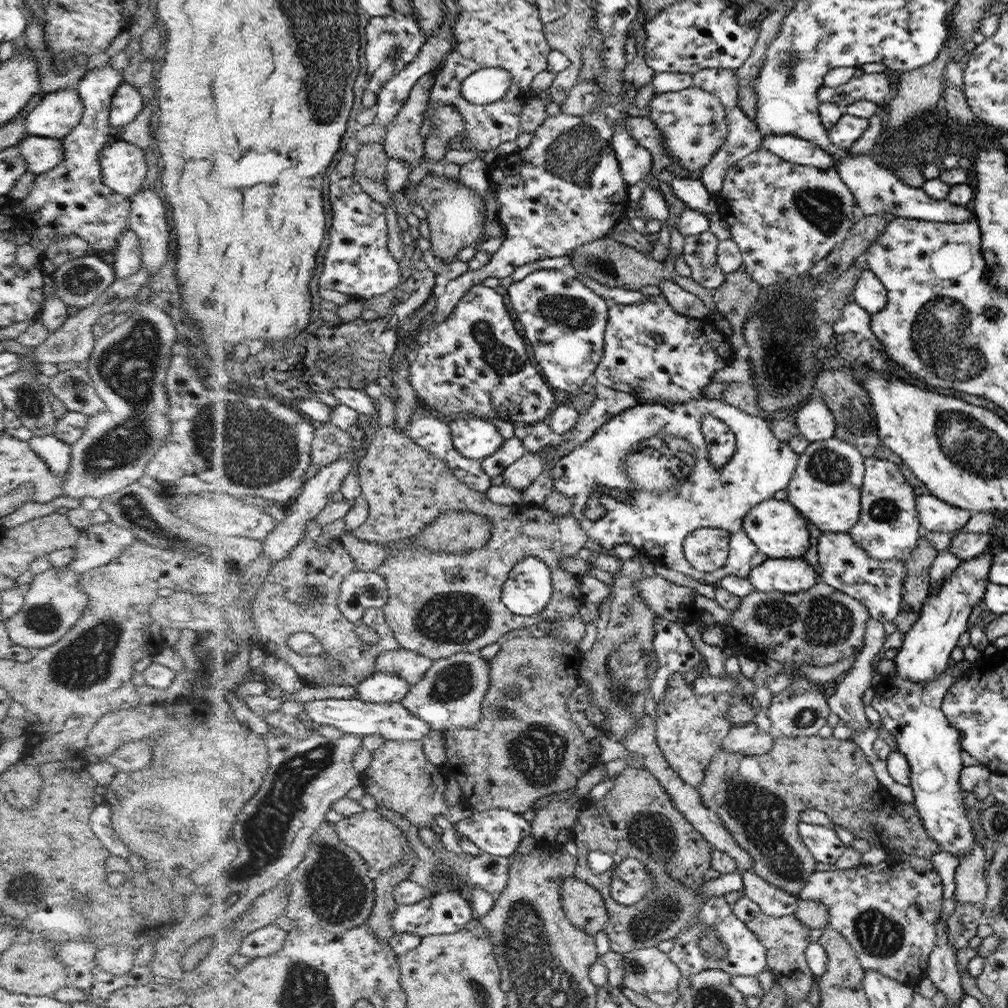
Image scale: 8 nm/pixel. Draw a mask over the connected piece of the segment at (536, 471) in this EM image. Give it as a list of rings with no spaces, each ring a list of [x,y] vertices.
[[[525,452],[522,458],[513,462],[501,474],[503,484],[512,486],[520,491],[528,488],[541,476],[548,465],[548,459],[534,453]]]

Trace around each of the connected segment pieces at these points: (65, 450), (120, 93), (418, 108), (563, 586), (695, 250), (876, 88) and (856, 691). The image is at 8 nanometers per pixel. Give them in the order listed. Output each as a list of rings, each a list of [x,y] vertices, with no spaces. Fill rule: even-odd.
[[[55,434],[36,436],[29,440],[32,450],[44,459],[52,474],[67,474],[71,461],[71,448],[67,442],[60,440]]]
[[[122,81],[111,100],[109,123],[114,131],[119,131],[126,124],[130,124],[143,107],[144,98],[133,84]]]
[[[426,74],[412,90],[410,100],[398,115],[395,124],[388,128],[383,145],[391,158],[410,163],[411,169],[422,164],[427,156],[427,139],[421,133],[430,106],[432,87],[436,76]]]
[[[398,426],[378,429],[370,444],[365,457],[358,461],[358,471],[363,493],[371,505],[371,515],[366,524],[359,526],[351,534],[364,541],[384,545],[391,550],[391,556],[381,565],[378,572],[386,577],[391,590],[391,601],[385,606],[384,611],[387,621],[398,634],[402,647],[420,652],[436,662],[452,658],[462,652],[480,651],[490,644],[501,641],[506,633],[513,630],[534,628],[539,622],[556,621],[578,612],[582,592],[578,590],[578,580],[562,568],[561,560],[564,556],[578,558],[578,550],[586,546],[589,535],[582,530],[580,523],[571,512],[565,516],[553,516],[542,506],[526,504],[504,506],[494,503],[485,492],[472,490],[466,486],[446,459],[442,460],[425,450],[415,440],[406,436]],[[452,509],[462,509],[485,516],[491,522],[491,540],[483,548],[460,554],[419,548],[416,543],[417,538],[434,524],[442,513]],[[531,554],[537,555],[548,563],[552,574],[553,596],[549,604],[538,614],[520,616],[514,614],[505,605],[502,590],[514,566]]]
[[[710,231],[697,236],[684,237],[682,248],[684,262],[690,267],[691,278],[710,291],[725,280],[725,272],[718,266],[716,258],[719,240]]]
[[[893,72],[864,73],[854,76],[848,82],[837,87],[823,84],[818,89],[820,104],[824,102],[840,105],[845,108],[856,101],[872,101],[877,104],[886,102],[893,94]]]
[[[870,617],[867,624],[867,631],[864,637],[864,647],[861,648],[861,652],[857,655],[854,665],[850,672],[847,672],[836,683],[836,689],[830,691],[829,698],[826,700],[832,713],[840,717],[841,723],[844,726],[848,726],[854,733],[860,733],[866,728],[871,728],[871,723],[868,721],[864,704],[862,703],[864,693],[868,688],[871,688],[872,682],[872,662],[876,660],[877,655],[882,652],[881,649],[886,642],[886,633],[884,633],[883,622]]]

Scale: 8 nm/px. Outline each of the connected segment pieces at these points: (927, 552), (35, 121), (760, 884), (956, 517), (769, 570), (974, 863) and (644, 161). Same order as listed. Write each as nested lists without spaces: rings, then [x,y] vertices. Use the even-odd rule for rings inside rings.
[[[921,535],[916,548],[911,555],[904,560],[906,570],[904,601],[901,612],[894,617],[892,623],[897,626],[898,632],[906,633],[921,615],[925,600],[929,596],[930,568],[940,551]]]
[[[61,88],[45,93],[39,105],[25,117],[27,134],[62,140],[83,115],[77,90]]]
[[[740,869],[743,878],[742,894],[751,898],[766,916],[794,915],[798,904],[798,896],[791,895],[769,882],[762,880],[751,869]]]
[[[928,492],[917,496],[917,513],[922,529],[932,532],[955,532],[972,517],[971,511]]]
[[[768,558],[747,579],[758,592],[800,594],[812,589],[819,576],[804,558]]]
[[[975,841],[975,845],[955,869],[956,900],[964,904],[983,904],[988,883],[984,877],[986,866],[986,849]]]
[[[624,126],[614,129],[612,148],[623,180],[630,185],[644,183],[644,179],[653,168],[651,152],[646,147],[640,146]]]

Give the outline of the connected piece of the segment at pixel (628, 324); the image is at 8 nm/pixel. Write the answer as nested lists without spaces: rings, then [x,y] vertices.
[[[660,293],[658,296],[647,296],[644,302],[634,305],[610,305],[609,308],[609,318],[608,325],[605,329],[605,352],[604,356],[601,358],[600,364],[594,369],[593,380],[597,382],[598,385],[604,387],[610,387],[613,389],[618,389],[619,391],[627,392],[632,396],[635,396],[638,401],[650,403],[652,400],[673,400],[678,403],[683,403],[684,401],[698,400],[702,398],[702,392],[704,388],[710,384],[711,378],[716,371],[726,368],[732,360],[732,348],[730,344],[724,344],[724,336],[716,330],[716,326],[706,326],[704,320],[696,320],[696,318],[688,318],[688,316],[682,316],[678,312],[674,312],[672,306],[668,303],[665,296]]]

